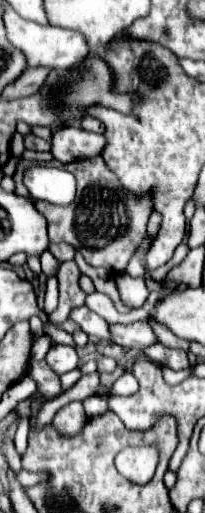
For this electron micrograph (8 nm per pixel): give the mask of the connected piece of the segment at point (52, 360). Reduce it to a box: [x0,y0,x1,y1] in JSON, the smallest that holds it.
[45,344,79,374]

